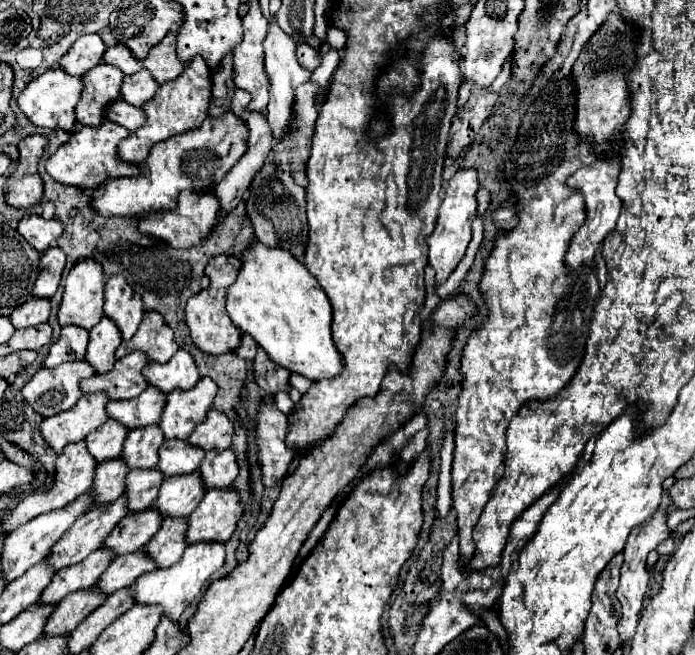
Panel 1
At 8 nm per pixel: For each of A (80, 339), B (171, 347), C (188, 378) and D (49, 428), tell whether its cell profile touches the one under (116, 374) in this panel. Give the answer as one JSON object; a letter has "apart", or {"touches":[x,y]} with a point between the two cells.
{"A":"apart","B":{"touches":[139,350]},"C":{"touches":[144,375]},"D":{"touches":[99,391]}}

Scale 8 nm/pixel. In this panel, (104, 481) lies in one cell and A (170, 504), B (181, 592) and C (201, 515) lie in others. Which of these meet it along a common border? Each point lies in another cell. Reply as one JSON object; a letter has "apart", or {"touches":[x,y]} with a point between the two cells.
{"A":"apart","B":"apart","C":"apart"}

